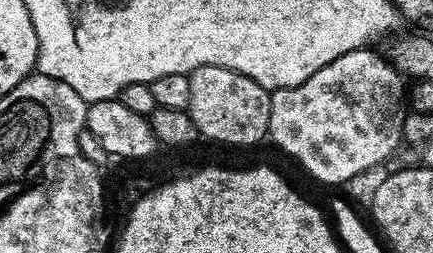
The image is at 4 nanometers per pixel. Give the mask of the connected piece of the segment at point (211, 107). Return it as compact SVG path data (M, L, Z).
M205 64L189 73L192 82L192 102L188 109L192 122L196 122L199 137L207 136L218 144L258 144L267 139L270 131L270 92L252 78L224 66Z

